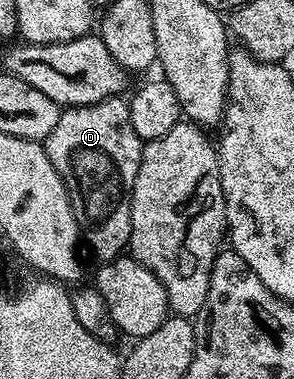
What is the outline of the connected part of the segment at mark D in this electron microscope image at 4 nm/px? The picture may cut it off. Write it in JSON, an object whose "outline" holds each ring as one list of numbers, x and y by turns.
{"outline":[[119,95,100,103,67,108,44,144,52,167,66,184,85,248,87,245,102,261,123,256,130,243,130,196,140,171,144,144,136,135,136,127,132,127,129,100]]}

